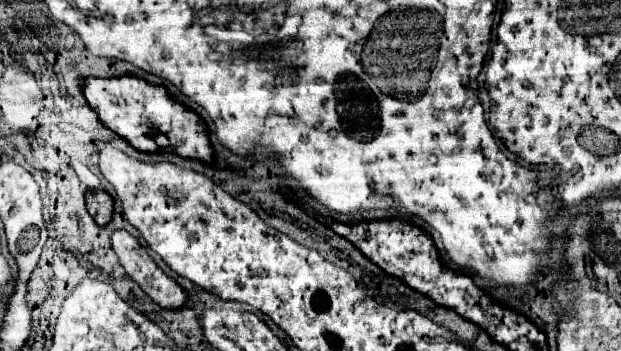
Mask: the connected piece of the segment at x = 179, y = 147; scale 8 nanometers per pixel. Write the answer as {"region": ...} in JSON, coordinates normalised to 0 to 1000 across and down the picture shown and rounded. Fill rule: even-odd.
{"region":[[[187,217],[187,222],[132,222],[132,262],[142,302],[155,319],[158,342],[206,399],[216,422],[229,433],[280,433],[296,450],[319,450],[325,462],[341,462],[341,422],[332,382],[332,359],[322,330],[296,308],[280,285],[264,245],[238,239],[219,217]],[[251,393],[267,393],[267,416],[258,416]]]}

